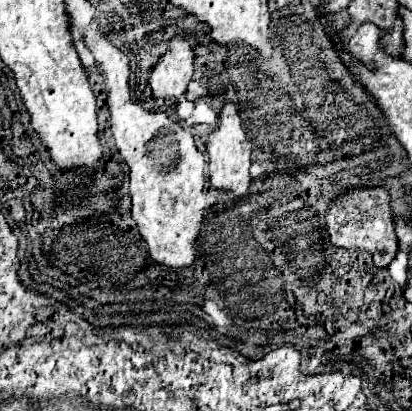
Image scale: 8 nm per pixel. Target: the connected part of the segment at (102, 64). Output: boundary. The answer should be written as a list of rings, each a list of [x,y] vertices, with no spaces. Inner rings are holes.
[[[99,20],[83,28],[85,46],[95,58],[95,68],[103,76],[103,92],[107,94],[107,108],[111,114],[111,134],[121,160],[129,166],[129,194],[133,200],[133,220],[139,234],[149,246],[155,262],[165,266],[191,266],[197,250],[195,238],[205,218],[207,202],[203,194],[205,184],[205,156],[197,150],[191,132],[171,122],[165,112],[149,112],[131,100],[129,90],[129,58],[121,52],[111,36],[103,32]]]

